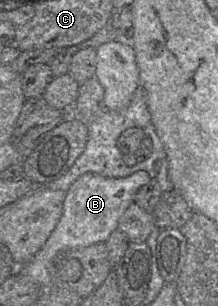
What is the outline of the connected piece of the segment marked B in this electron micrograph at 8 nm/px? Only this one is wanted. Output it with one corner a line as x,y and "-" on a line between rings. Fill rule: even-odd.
139,171
123,178
108,178
96,173
81,175
66,191
62,215
34,258
25,265
18,266
16,272
25,274
42,287
49,286
49,264
55,255
66,249
88,247
95,243
105,243
118,228
120,217
133,203
137,191
151,182
149,174

